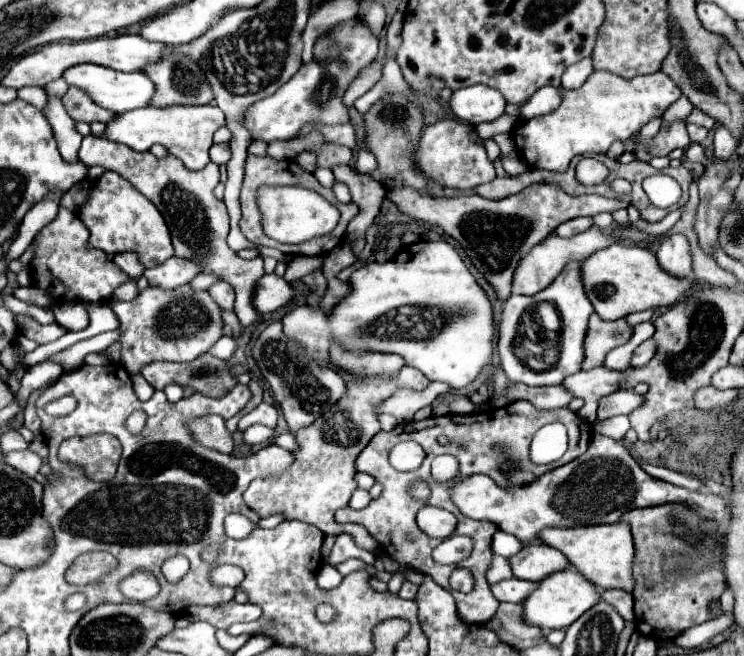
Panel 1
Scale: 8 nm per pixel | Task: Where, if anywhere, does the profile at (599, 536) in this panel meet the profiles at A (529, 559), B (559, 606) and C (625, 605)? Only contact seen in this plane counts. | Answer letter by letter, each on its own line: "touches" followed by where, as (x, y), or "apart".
A: touches (557, 549)
B: touches (586, 578)
C: touches (617, 588)

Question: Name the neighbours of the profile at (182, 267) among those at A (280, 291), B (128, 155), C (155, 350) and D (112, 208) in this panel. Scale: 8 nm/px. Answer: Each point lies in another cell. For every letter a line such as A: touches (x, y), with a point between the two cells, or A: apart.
A: apart
B: touches (192, 260)
C: touches (168, 288)
D: touches (161, 263)

